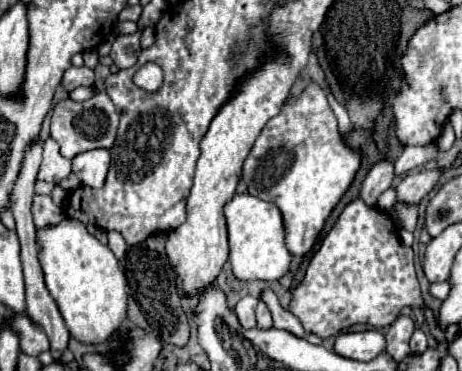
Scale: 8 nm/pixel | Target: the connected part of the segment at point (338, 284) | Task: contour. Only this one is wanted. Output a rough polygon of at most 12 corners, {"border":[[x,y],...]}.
{"border":[[361,198],[291,293],[325,339],[423,307],[413,249]]}

